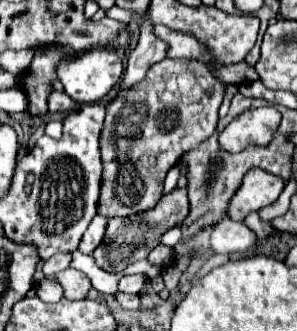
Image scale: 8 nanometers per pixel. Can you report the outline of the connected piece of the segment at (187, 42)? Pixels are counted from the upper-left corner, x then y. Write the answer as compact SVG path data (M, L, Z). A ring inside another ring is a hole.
M155 25L153 33L155 33L157 39L167 43L167 57L187 57L187 59L195 57L195 59L201 59L201 61L209 59L205 45L197 43L197 39L193 39L191 35L171 31L165 25Z

